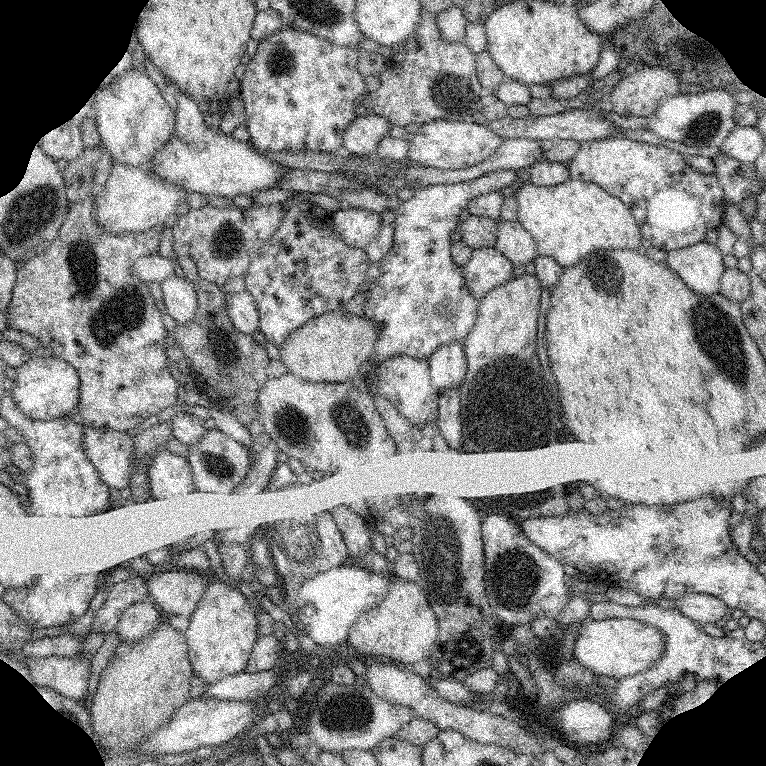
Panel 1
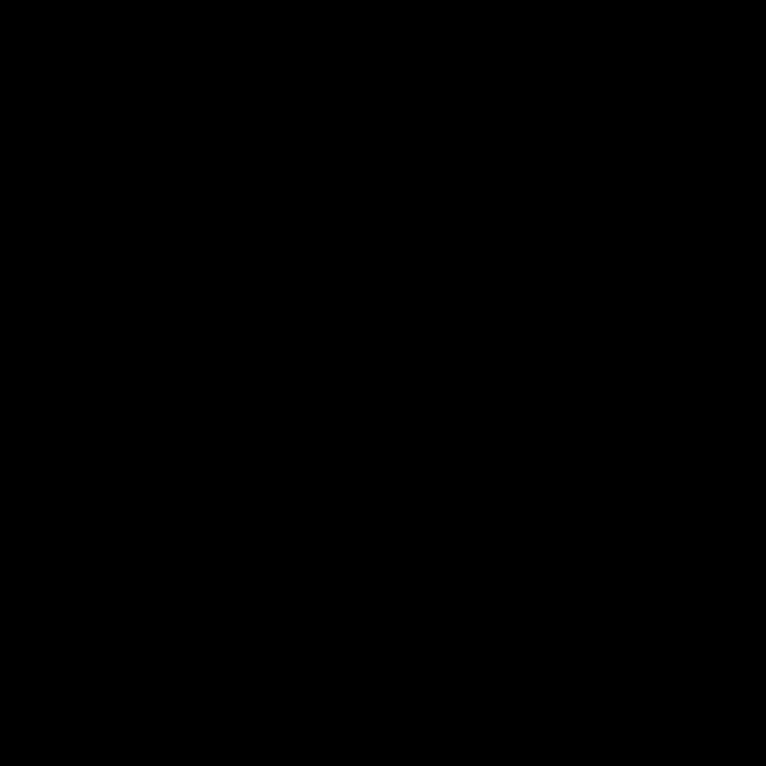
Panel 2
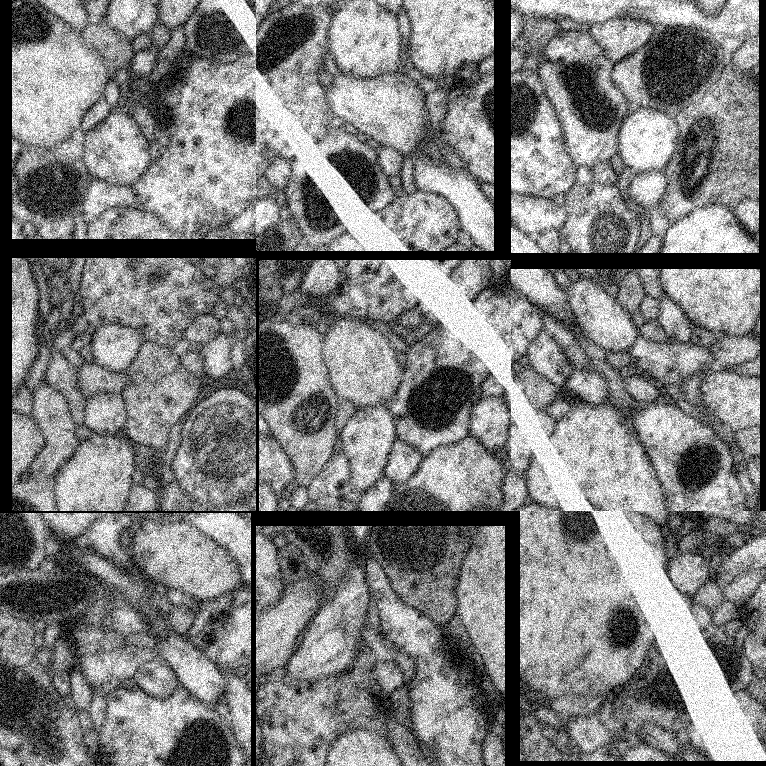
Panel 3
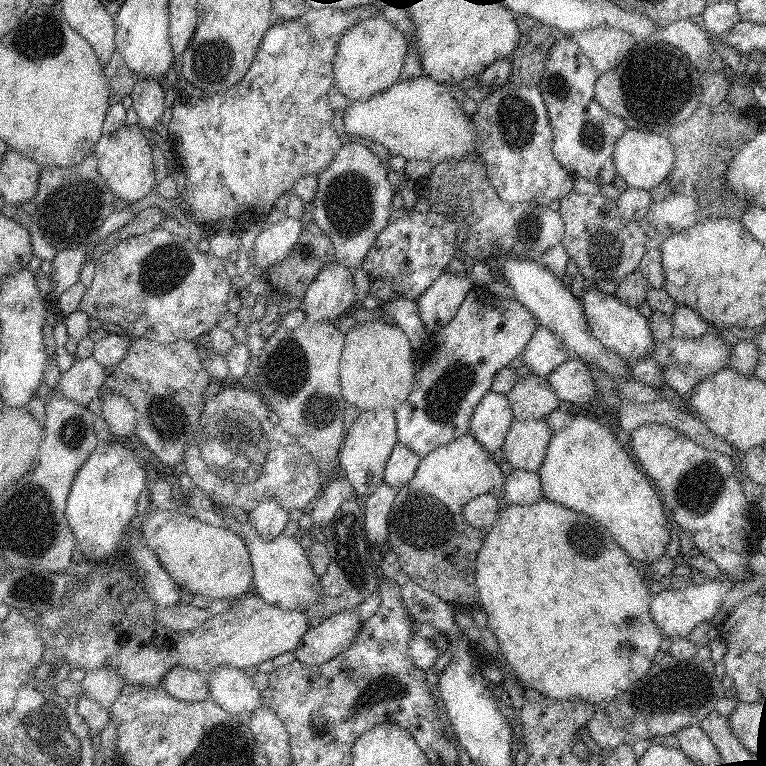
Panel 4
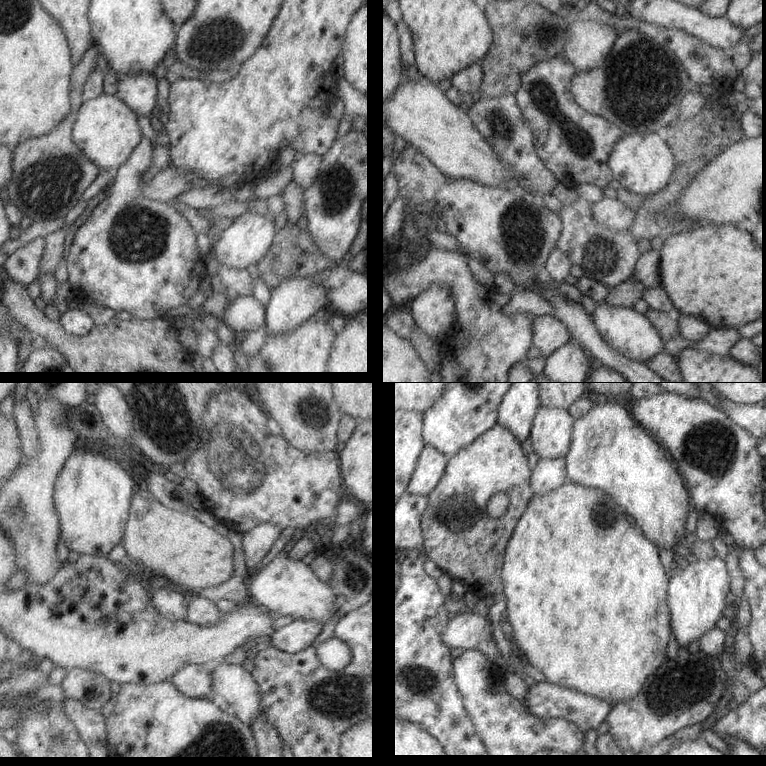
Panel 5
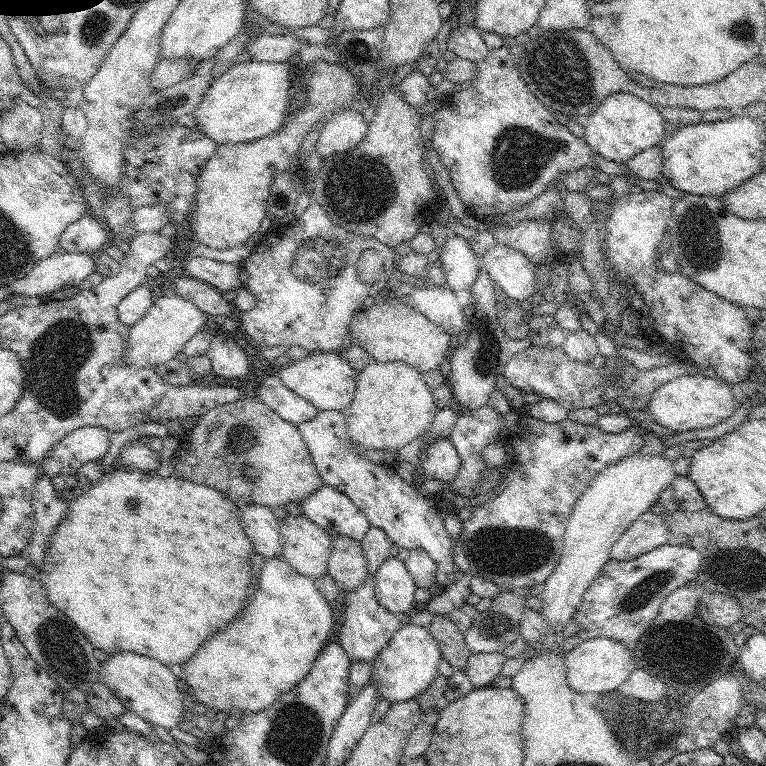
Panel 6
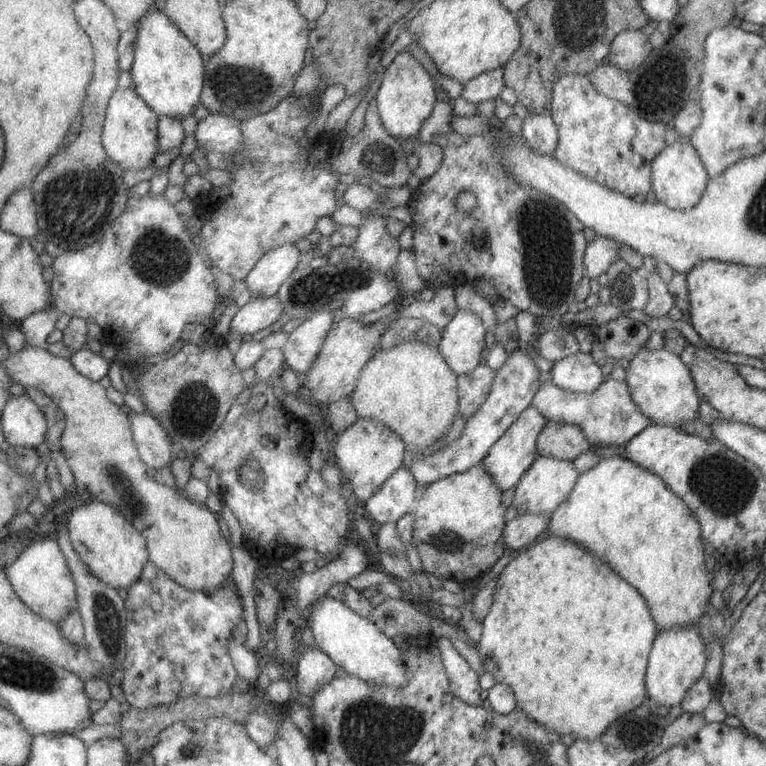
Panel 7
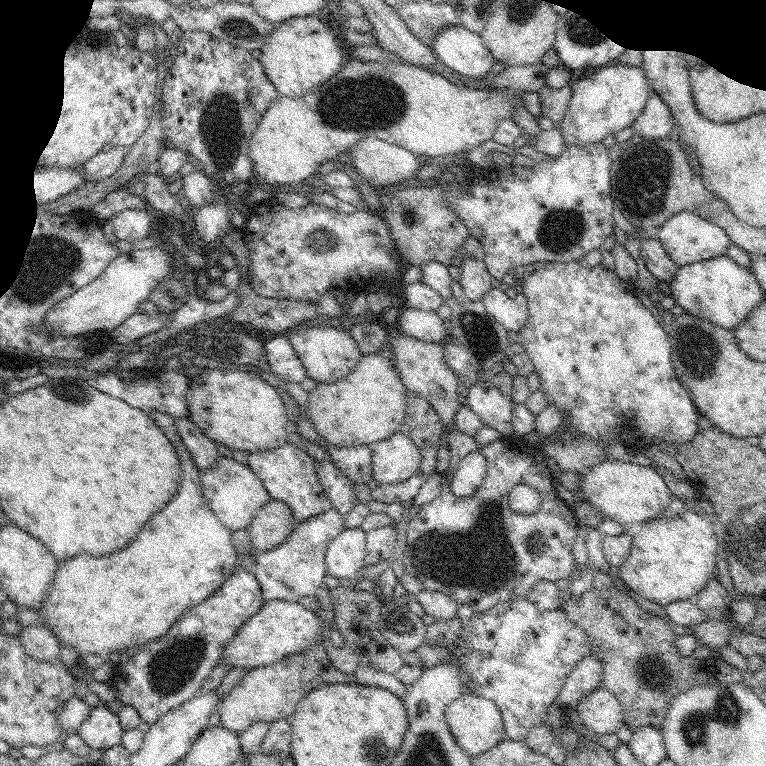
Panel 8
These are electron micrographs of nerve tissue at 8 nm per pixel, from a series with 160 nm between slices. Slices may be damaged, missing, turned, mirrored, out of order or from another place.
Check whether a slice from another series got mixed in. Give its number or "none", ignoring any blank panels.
none

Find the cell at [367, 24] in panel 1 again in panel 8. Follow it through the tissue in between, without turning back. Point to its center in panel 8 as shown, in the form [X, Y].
[475, 723]

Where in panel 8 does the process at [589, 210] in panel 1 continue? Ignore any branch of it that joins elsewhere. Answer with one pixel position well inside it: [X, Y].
[182, 556]

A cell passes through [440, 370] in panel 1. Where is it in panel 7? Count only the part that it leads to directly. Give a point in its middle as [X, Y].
[397, 497]

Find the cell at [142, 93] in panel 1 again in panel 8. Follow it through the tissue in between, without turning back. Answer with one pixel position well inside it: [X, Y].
[627, 491]

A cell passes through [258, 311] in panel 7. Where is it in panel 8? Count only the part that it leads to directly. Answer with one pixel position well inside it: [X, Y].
[475, 279]

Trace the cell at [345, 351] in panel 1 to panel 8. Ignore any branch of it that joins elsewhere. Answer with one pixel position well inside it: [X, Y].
[367, 406]

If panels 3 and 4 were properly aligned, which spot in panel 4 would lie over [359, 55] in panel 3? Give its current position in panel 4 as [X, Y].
[361, 64]

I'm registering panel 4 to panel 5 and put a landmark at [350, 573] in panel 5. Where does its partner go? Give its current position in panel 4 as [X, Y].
[358, 575]

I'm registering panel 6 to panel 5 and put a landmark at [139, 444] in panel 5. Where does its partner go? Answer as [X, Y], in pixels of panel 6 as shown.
[323, 147]

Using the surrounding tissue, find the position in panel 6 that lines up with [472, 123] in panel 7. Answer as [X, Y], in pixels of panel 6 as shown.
[642, 478]

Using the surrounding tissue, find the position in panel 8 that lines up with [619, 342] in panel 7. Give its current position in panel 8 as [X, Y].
[356, 607]

